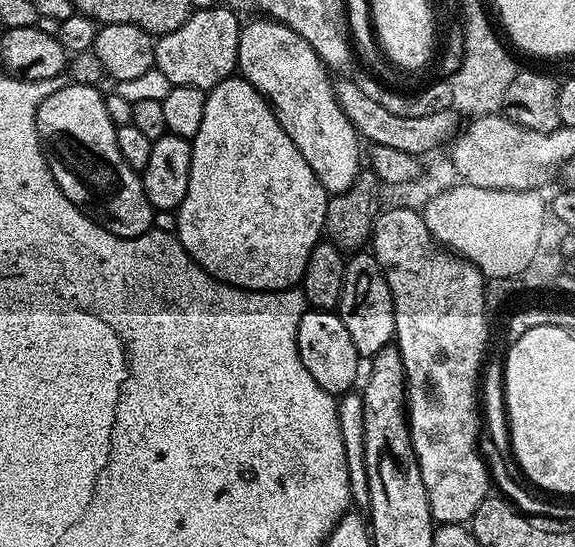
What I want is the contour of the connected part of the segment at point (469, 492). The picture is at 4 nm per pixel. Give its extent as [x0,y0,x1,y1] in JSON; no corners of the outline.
[370,207,490,525]

